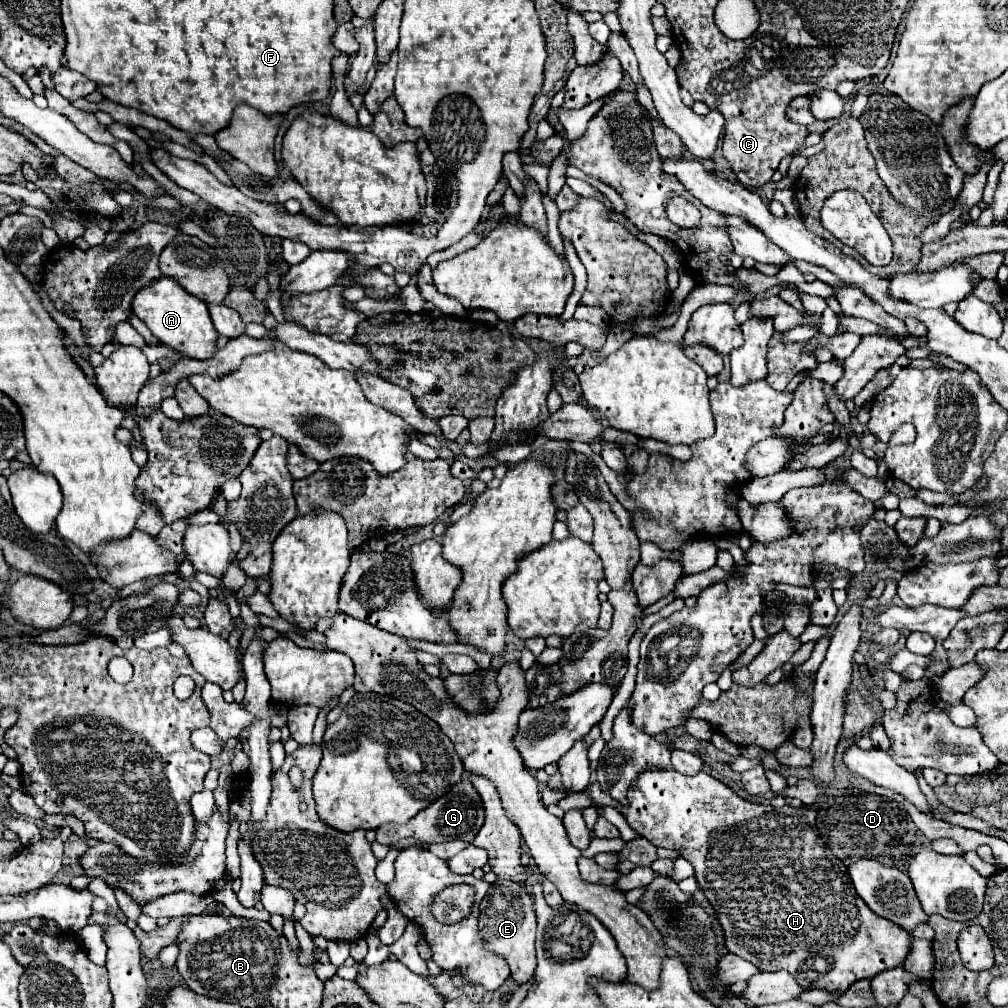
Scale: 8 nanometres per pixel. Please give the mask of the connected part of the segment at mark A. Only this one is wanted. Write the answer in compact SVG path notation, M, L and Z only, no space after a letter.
M162 277L158 281L150 283L148 287L144 287L142 291L138 291L138 295L134 297L134 303L132 303L132 311L136 317L140 317L148 325L152 335L158 337L158 341L162 345L168 345L176 353L190 357L190 359L200 359L200 361L214 357L216 341L220 335L210 321L206 303L198 301L198 297L192 297L190 293L186 293L170 277Z

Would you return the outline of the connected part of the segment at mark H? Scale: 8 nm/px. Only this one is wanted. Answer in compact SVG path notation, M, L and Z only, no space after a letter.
M650 769L650 771L644 771L638 775L636 783L632 785L632 789L628 791L628 801L630 805L628 807L622 807L618 805L616 801L610 799L608 793L604 793L600 789L598 783L592 783L588 785L586 793L592 795L592 801L596 805L612 805L614 809L622 811L622 815L626 817L628 825L642 837L646 837L650 843L654 843L656 847L666 847L666 849L676 849L680 851L680 855L684 859L688 859L694 869L696 869L696 879L698 879L698 887L704 891L706 899L710 901L710 905L714 907L716 911L716 919L718 923L722 925L722 931L724 931L724 939L726 939L726 949L728 953L734 953L750 963L754 963L760 971L788 971L790 975L794 975L794 979L798 981L798 985L802 989L824 989L824 991L830 991L830 993L844 993L852 983L860 981L860 979L866 979L866 977L874 977L890 967L898 967L906 961L906 955L910 953L910 939L912 935L904 929L900 929L898 925L894 925L892 921L888 919L882 919L878 917L874 911L870 911L870 907L858 897L852 881L850 881L850 875L848 875L848 867L832 853L832 849L822 843L822 837L818 835L818 827L816 827L816 815L818 815L818 809L816 805L810 805L806 807L808 811L778 811L772 807L772 805L758 805L758 803L748 803L744 799L740 799L732 789L728 789L724 783L720 783L718 779L710 777L708 773L700 771L698 775L694 777L688 777L688 775L682 775L674 769L668 769L668 771L662 771L662 769Z

